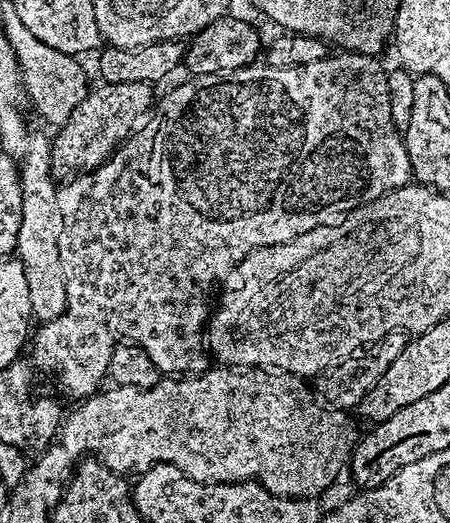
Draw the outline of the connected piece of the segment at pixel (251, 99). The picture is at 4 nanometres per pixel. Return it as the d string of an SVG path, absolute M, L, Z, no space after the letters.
M337 52L332 56L320 58L315 64L307 64L306 66L284 66L283 68L275 68L268 64L250 64L240 66L234 70L220 70L218 74L198 74L190 77L190 82L185 82L182 86L174 88L170 94L165 94L161 98L161 103L156 103L155 109L152 111L149 123L136 132L131 133L120 146L110 155L101 166L95 167L94 170L86 170L77 172L72 175L70 182L62 181L57 188L57 203L59 204L59 216L61 217L61 231L59 232L59 260L63 260L63 276L67 280L67 306L64 312L59 316L55 316L55 320L38 325L31 334L31 354L33 350L33 358L31 362L38 371L41 370L45 374L54 374L57 377L57 382L61 385L61 390L65 394L70 394L76 400L84 400L90 394L98 393L102 389L108 375L108 362L111 360L113 349L122 340L131 340L135 345L139 345L147 352L155 368L165 376L185 376L190 372L200 372L206 369L207 362L207 334L206 326L211 313L211 298L209 302L209 293L214 293L215 287L225 281L225 277L234 270L240 262L243 261L245 255L253 250L258 250L264 246L284 246L286 242L295 240L299 236L303 236L303 232L311 232L316 226L322 225L323 220L330 216L340 215L342 212L353 210L357 206L362 206L365 202L373 202L379 196L383 196L388 190L397 190L401 186L410 185L413 178L413 169L411 168L411 160L409 153L405 147L405 139L399 126L393 123L393 102L389 99L389 82L385 79L385 70L377 63L376 57L362 54L360 52Z

